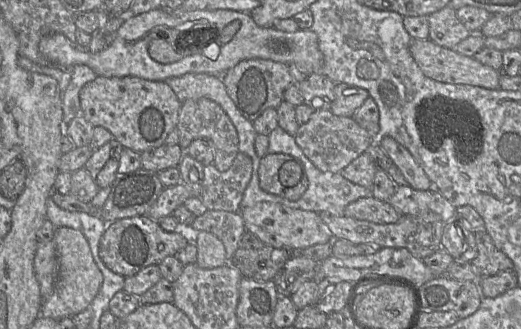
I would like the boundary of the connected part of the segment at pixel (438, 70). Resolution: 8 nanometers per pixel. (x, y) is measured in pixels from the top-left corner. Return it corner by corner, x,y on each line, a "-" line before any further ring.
413,39
410,53
425,76
443,83
500,89
501,70
495,70
475,60
439,46
426,39

